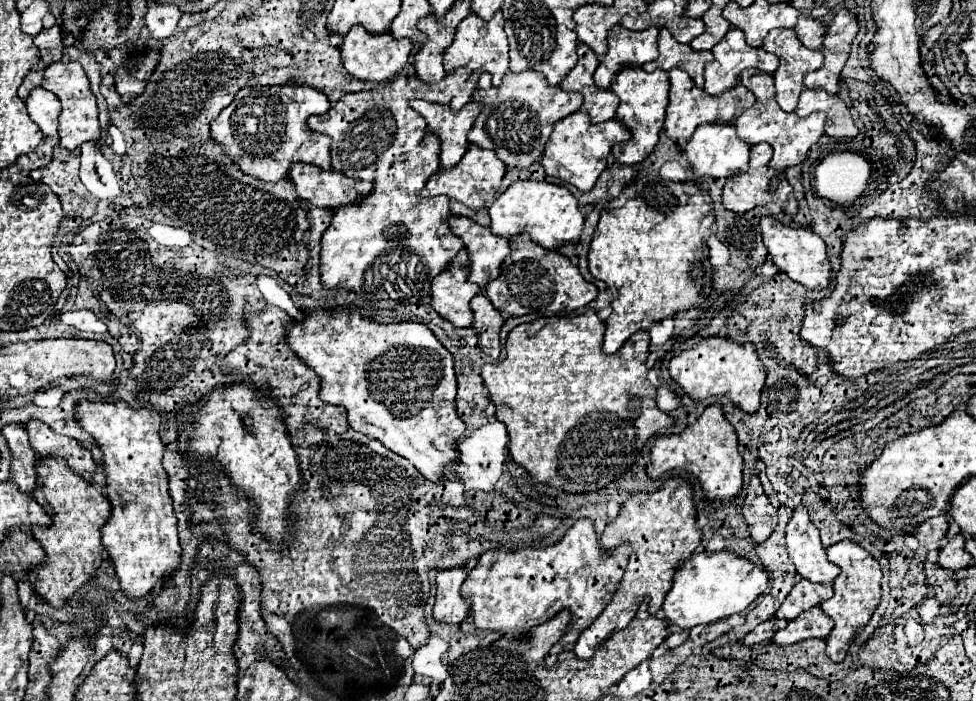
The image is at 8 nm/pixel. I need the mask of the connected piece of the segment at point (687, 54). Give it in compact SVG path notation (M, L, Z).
M660 29L658 53L660 53L658 59L644 65L646 71L654 71L654 69L670 71L678 67L678 69L684 69L694 79L696 87L704 85L704 65L714 59L710 51L694 51L690 49L690 45L676 43L668 29Z

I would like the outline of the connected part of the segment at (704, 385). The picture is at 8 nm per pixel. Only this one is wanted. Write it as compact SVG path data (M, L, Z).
M708 337L694 345L692 349L682 351L670 361L670 377L686 391L694 401L732 401L744 413L756 413L760 405L760 391L766 379L766 369L756 357L752 343L736 343L732 339Z

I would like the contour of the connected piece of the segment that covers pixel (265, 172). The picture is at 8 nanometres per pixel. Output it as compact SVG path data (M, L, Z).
M244 87L210 123L210 135L244 173L260 181L276 183L288 175L294 163L310 163L324 171L330 169L330 139L310 131L306 125L310 115L324 115L328 109L328 97L312 87Z

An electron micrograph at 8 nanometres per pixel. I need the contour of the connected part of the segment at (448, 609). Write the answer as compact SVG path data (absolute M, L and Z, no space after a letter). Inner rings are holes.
M464 567L440 571L436 577L434 619L446 625L460 625L468 617L468 601L460 597L460 585L466 579Z

